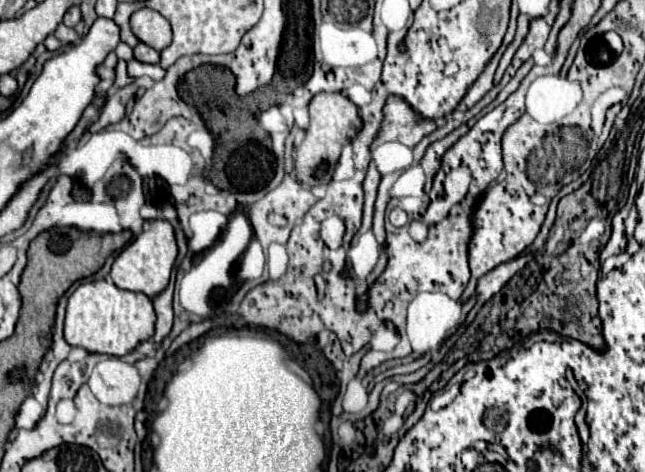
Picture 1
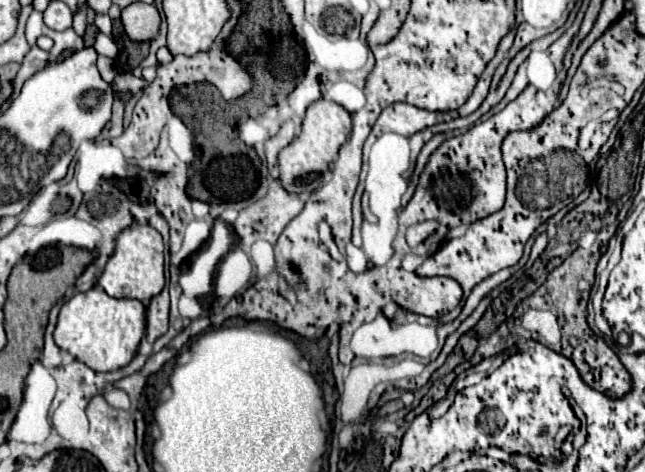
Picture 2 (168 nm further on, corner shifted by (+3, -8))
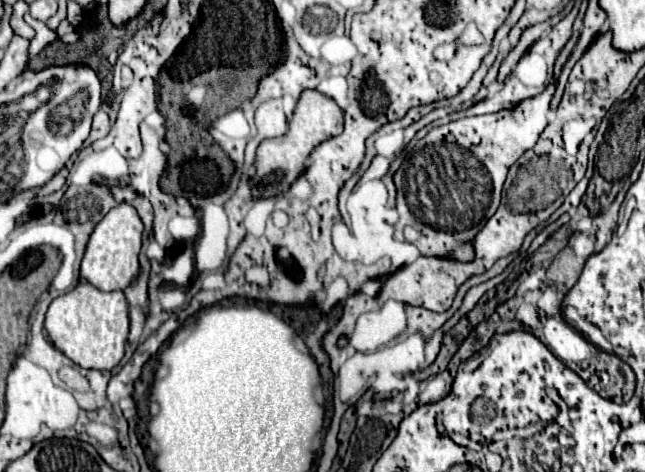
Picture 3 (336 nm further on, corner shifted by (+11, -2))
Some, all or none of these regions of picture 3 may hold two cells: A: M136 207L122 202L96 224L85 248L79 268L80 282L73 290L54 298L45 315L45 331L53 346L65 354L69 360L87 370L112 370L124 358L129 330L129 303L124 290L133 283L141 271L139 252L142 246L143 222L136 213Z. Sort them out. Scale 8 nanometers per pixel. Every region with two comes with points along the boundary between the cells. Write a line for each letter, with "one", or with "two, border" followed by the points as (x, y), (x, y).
A: two, border (81, 280), (86, 280), (103, 291), (114, 289), (121, 289), (123, 291)

